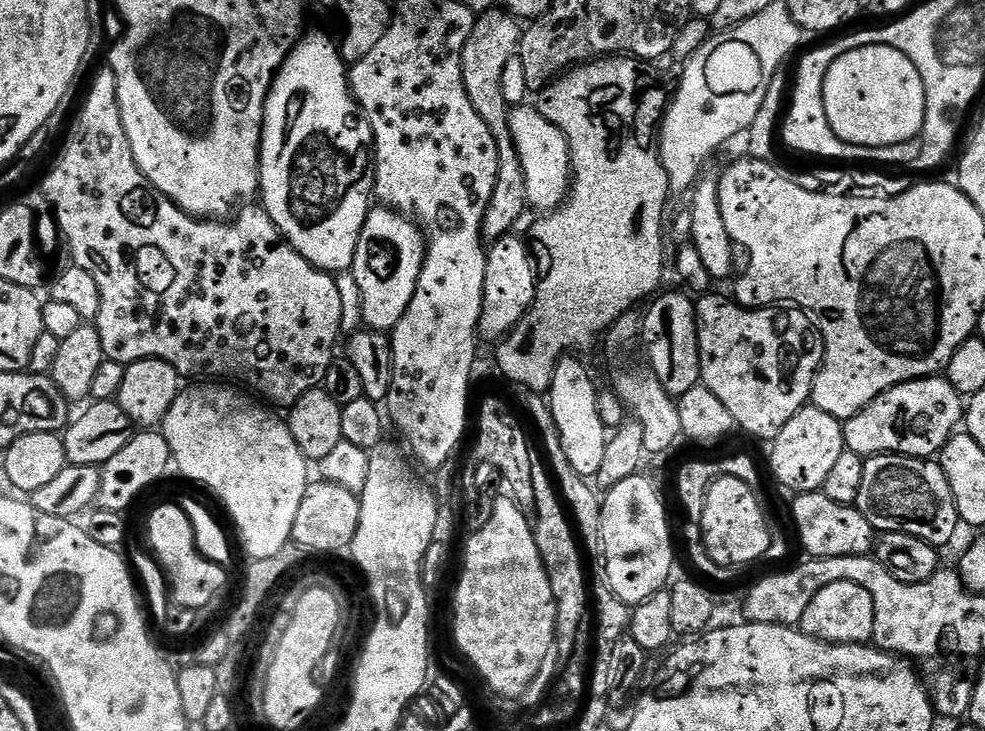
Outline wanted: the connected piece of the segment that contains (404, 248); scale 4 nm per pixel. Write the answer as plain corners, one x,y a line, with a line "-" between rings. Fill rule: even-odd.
376,206
369,211
366,222
362,226
362,234
358,238
350,275
356,279
356,285
360,291
360,314
363,323
371,331
391,333
402,318
402,314
406,314
414,298
414,290
420,281
420,271
424,269
425,251
426,237
415,220
387,206

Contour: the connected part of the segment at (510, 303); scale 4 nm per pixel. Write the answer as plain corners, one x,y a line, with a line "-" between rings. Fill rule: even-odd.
509,234
500,240
491,241
490,247
487,249
487,291
484,293
478,329
478,336
481,341
503,341
519,320
531,310
532,303
536,301
538,271
536,272
536,264
532,261
532,252
528,249
529,241
525,240
519,240
516,234

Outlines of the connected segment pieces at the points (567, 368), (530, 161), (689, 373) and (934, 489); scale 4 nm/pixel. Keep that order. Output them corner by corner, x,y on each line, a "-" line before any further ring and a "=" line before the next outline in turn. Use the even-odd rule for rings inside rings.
568,354
556,366
552,375
550,389
550,407
554,422
561,434
562,449
578,475
585,478
595,478
606,455
610,439
609,429
604,427
598,402
600,396
596,392
596,384
588,373
588,368
580,360
575,360
575,355
=
534,106
513,107
509,111
508,121
522,170
526,174
528,203
533,209
541,208
539,211
547,214
559,208
570,191
572,155
568,153
566,138
562,130
542,118
542,114
=
680,290
665,291
648,304
649,308
646,308
643,313
642,344
644,348
648,347
647,363
655,374
658,374
662,386
675,398
686,394
686,390
690,390
695,384
701,383
700,347
696,333
696,305
687,298
689,299
=
869,456
865,459
862,470
862,490
858,490
858,498
854,507
870,522
877,533
901,532
910,534
928,544
943,546
956,536
956,527
961,527
962,521
954,494
950,490
950,482
946,482
946,474
939,463
932,458
919,456

